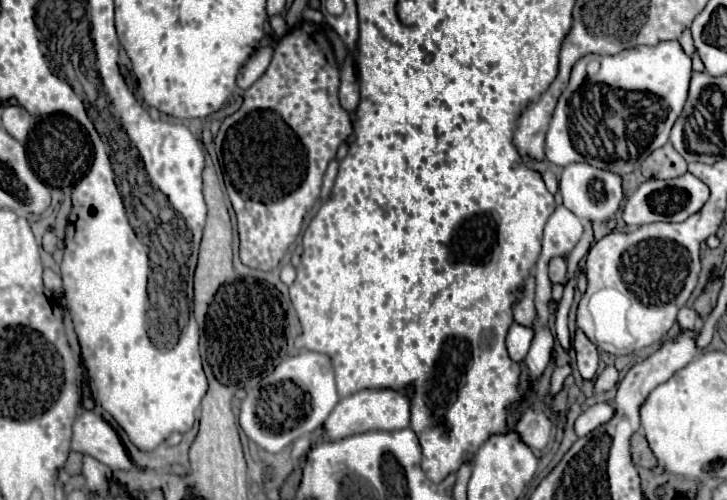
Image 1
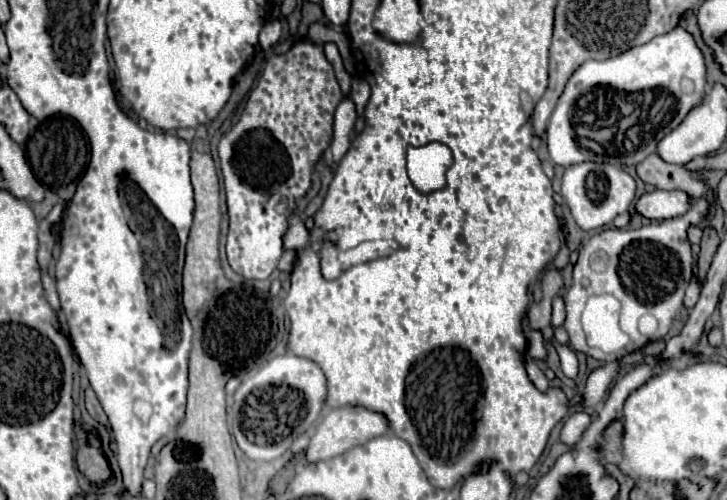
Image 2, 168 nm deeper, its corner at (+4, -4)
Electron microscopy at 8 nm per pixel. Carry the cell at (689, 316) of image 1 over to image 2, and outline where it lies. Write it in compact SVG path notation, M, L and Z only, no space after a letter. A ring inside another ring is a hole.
M693 278L691 284L689 284L689 288L687 288L687 292L685 292L685 300L683 300L683 306L685 306L687 310L691 310L691 308L697 304L697 300L699 300L699 290L701 290L701 286L699 286L697 280Z

